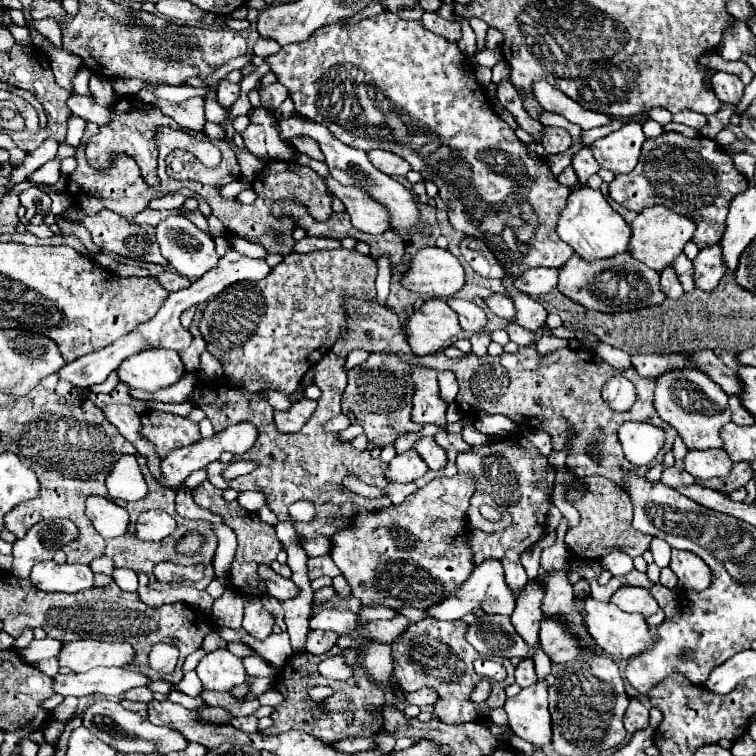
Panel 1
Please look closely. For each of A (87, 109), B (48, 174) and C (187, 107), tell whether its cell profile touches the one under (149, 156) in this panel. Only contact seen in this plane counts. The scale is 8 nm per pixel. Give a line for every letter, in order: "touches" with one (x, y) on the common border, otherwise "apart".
A: touches (108, 119)
B: apart
C: touches (167, 115)

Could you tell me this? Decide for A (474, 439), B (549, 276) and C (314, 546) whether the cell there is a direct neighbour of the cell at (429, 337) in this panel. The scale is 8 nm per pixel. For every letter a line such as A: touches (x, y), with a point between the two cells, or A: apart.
A: apart
B: apart
C: apart

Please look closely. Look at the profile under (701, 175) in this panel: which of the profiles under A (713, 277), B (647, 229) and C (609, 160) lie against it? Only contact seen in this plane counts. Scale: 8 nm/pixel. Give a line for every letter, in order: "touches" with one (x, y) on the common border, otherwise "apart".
A: touches (709, 246)
B: touches (674, 212)
C: touches (636, 163)

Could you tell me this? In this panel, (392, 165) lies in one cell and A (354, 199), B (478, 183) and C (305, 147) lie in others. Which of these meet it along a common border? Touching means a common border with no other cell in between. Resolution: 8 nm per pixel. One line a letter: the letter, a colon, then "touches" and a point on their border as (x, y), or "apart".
A: apart
B: touches (394, 154)
C: apart

